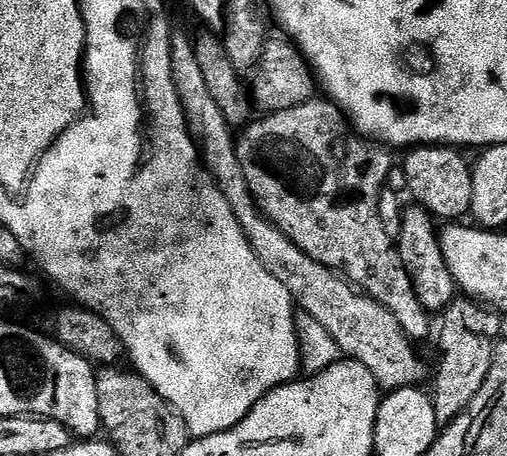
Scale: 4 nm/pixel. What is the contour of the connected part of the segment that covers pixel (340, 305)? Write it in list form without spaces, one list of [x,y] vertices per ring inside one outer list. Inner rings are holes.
[[[179,33],[173,35],[171,41],[171,73],[175,81],[175,93],[179,93],[179,101],[183,105],[183,113],[189,126],[189,136],[197,144],[198,152],[209,174],[212,175],[213,182],[217,184],[217,188],[223,193],[223,197],[227,197],[227,205],[231,205],[231,213],[235,213],[235,221],[239,221],[239,225],[243,229],[243,237],[247,237],[251,249],[255,249],[255,257],[259,257],[263,269],[267,269],[267,273],[271,273],[271,277],[275,277],[275,281],[282,283],[283,289],[287,289],[287,293],[291,293],[294,304],[302,312],[315,318],[327,329],[327,332],[335,339],[335,344],[339,345],[344,358],[353,359],[356,363],[368,369],[371,377],[375,377],[378,388],[382,392],[388,393],[398,391],[400,387],[416,387],[424,384],[425,363],[417,356],[417,351],[413,348],[416,346],[403,334],[399,321],[395,321],[395,317],[391,312],[369,298],[368,295],[359,293],[348,279],[338,275],[336,271],[324,267],[319,261],[315,261],[311,257],[307,257],[307,253],[303,253],[299,249],[299,245],[295,245],[282,231],[274,226],[270,219],[266,219],[261,214],[255,197],[247,185],[247,177],[243,177],[243,167],[239,165],[234,132],[231,130],[222,110],[219,109],[217,102],[214,102],[210,96],[210,91],[207,90],[206,80],[202,76],[200,66],[198,66],[198,58],[195,57],[193,46],[194,42],[189,37],[187,39]]]

